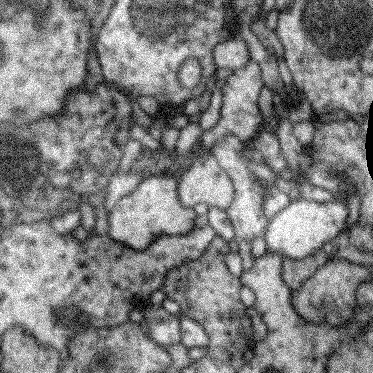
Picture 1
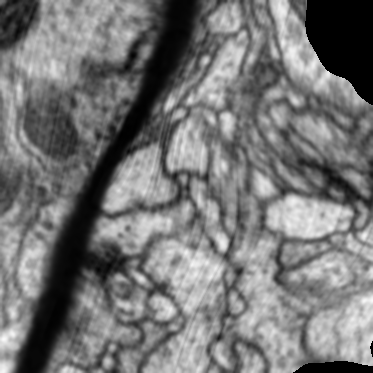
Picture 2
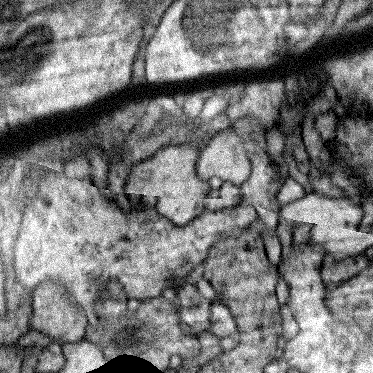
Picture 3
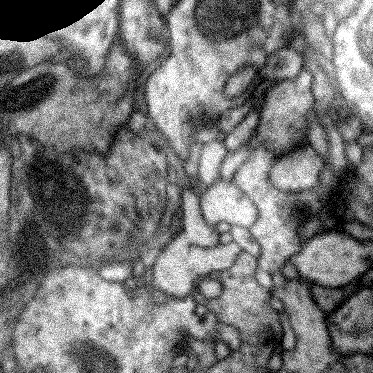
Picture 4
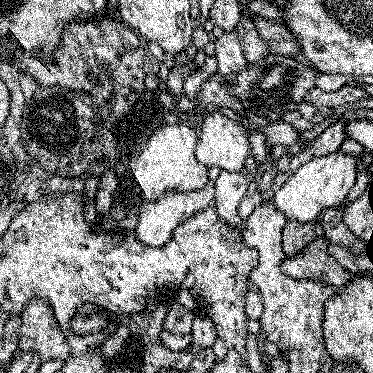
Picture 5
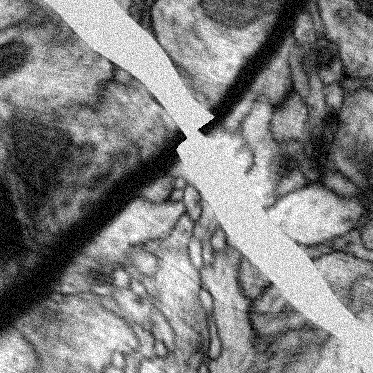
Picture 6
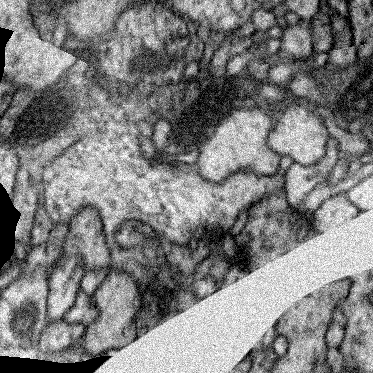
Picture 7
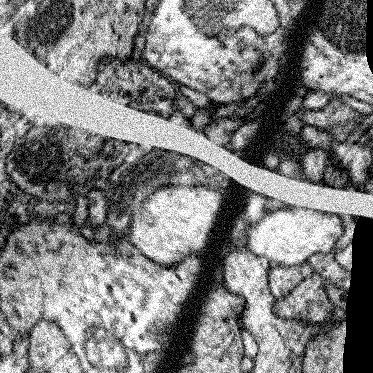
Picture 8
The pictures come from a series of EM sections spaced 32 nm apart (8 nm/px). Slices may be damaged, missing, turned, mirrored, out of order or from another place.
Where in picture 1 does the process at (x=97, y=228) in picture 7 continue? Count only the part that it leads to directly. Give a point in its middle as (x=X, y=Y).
(x=34, y=364)

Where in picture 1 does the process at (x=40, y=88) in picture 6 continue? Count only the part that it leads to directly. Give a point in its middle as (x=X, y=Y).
(x=16, y=71)

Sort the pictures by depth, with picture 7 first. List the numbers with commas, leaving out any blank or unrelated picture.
7, 5, 8, 2, 3, 1, 6, 4

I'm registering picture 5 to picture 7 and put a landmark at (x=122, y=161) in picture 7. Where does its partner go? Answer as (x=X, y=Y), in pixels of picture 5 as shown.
(x=65, y=228)

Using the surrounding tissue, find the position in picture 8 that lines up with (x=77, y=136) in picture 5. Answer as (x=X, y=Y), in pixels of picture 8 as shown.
(x=62, y=164)

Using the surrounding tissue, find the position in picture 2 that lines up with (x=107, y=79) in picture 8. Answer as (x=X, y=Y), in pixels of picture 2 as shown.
(x=98, y=84)

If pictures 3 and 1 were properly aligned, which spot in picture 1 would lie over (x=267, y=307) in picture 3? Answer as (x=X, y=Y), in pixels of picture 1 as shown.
(x=234, y=313)

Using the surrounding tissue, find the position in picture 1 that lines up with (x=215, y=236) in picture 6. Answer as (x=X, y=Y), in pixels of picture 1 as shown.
(x=255, y=248)

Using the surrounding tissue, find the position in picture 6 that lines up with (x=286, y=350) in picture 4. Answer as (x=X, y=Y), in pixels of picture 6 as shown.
(x=212, y=359)

